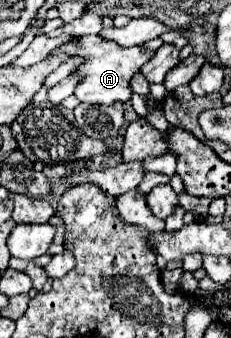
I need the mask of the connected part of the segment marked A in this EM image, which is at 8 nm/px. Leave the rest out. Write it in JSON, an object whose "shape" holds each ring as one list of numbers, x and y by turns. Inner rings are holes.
{"shape":[[86,35,80,37,78,43,68,43,56,49,56,53,68,53,70,57,82,55,88,61,78,69,78,73,84,75,84,81,76,87,74,95,78,97,80,103,90,103,90,105,112,105,114,101,130,101,132,99,132,87,130,79,132,75,140,73,140,67,148,63,154,57,154,51,144,49,144,47,120,47,118,43,104,39,100,35]]}

